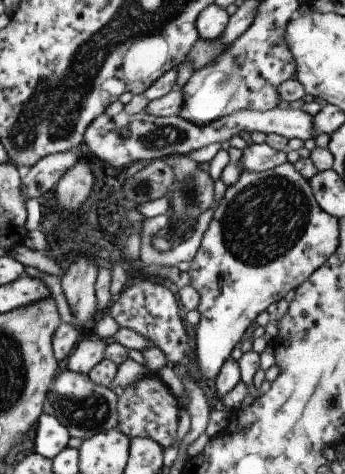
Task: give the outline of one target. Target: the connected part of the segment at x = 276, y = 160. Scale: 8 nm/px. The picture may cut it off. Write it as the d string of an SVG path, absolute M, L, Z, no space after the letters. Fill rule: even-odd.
M266 143L251 144L240 152L241 169L249 172L267 171L286 162L286 152L272 150Z

